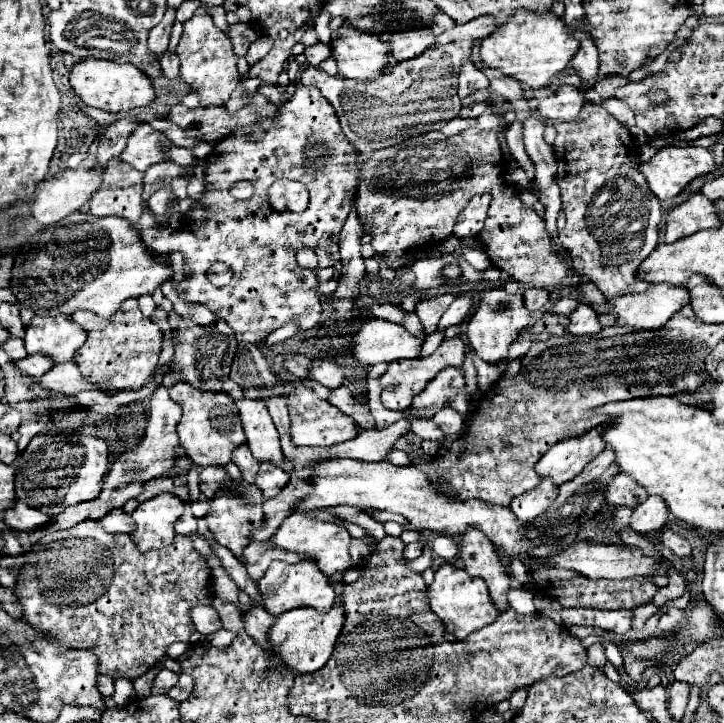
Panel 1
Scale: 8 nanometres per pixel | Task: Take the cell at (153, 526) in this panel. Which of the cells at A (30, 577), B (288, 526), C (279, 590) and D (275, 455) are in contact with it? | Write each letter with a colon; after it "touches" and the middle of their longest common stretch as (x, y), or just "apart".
A: touches (135, 545)
B: apart
C: apart
D: apart

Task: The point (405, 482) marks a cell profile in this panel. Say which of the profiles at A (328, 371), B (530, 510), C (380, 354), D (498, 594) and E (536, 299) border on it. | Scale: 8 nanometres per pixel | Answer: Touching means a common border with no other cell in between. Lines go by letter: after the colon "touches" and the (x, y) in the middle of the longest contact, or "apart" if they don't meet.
A: apart
B: touches (515, 515)
C: apart
D: touches (483, 533)
E: apart

